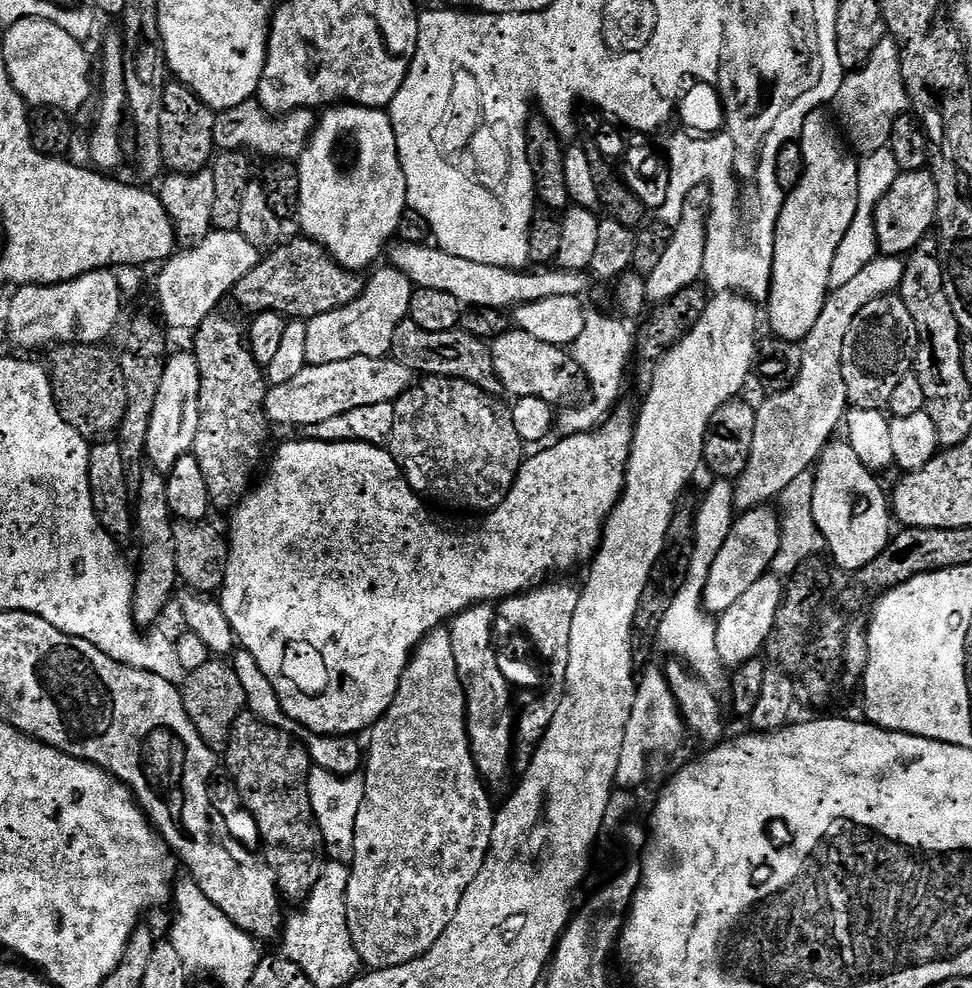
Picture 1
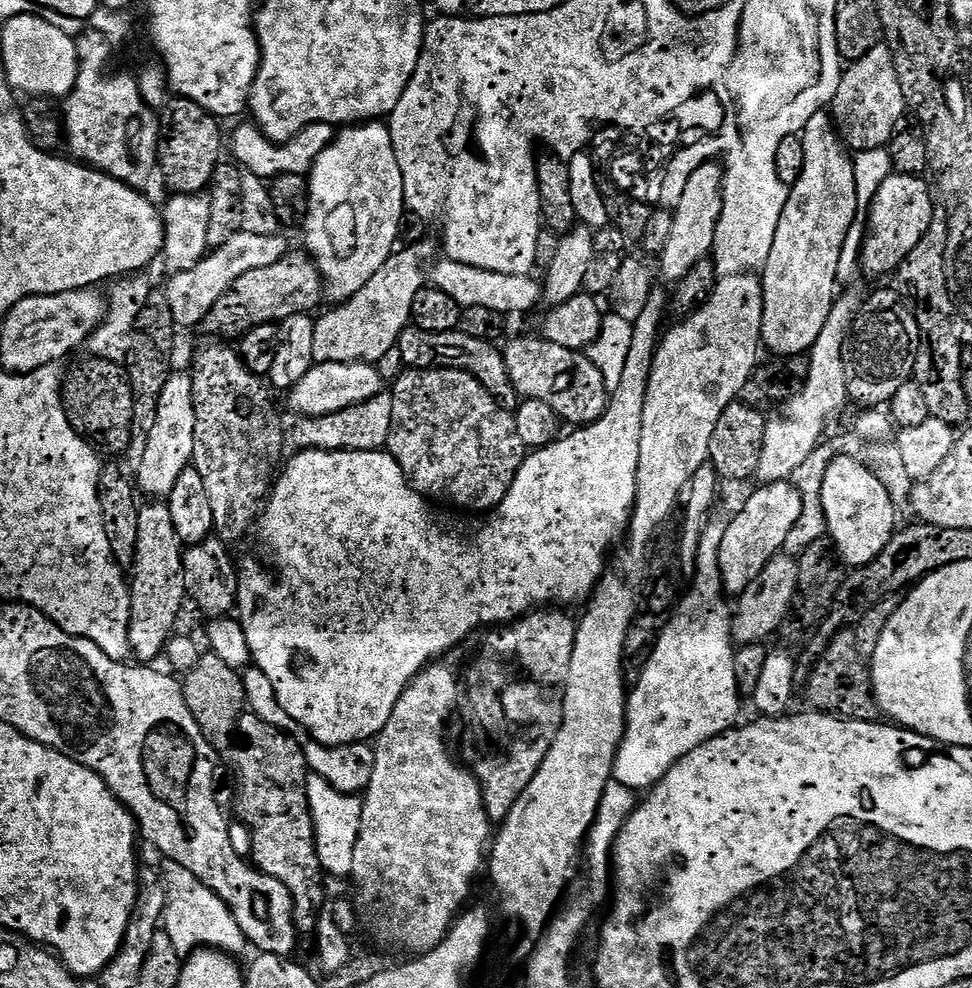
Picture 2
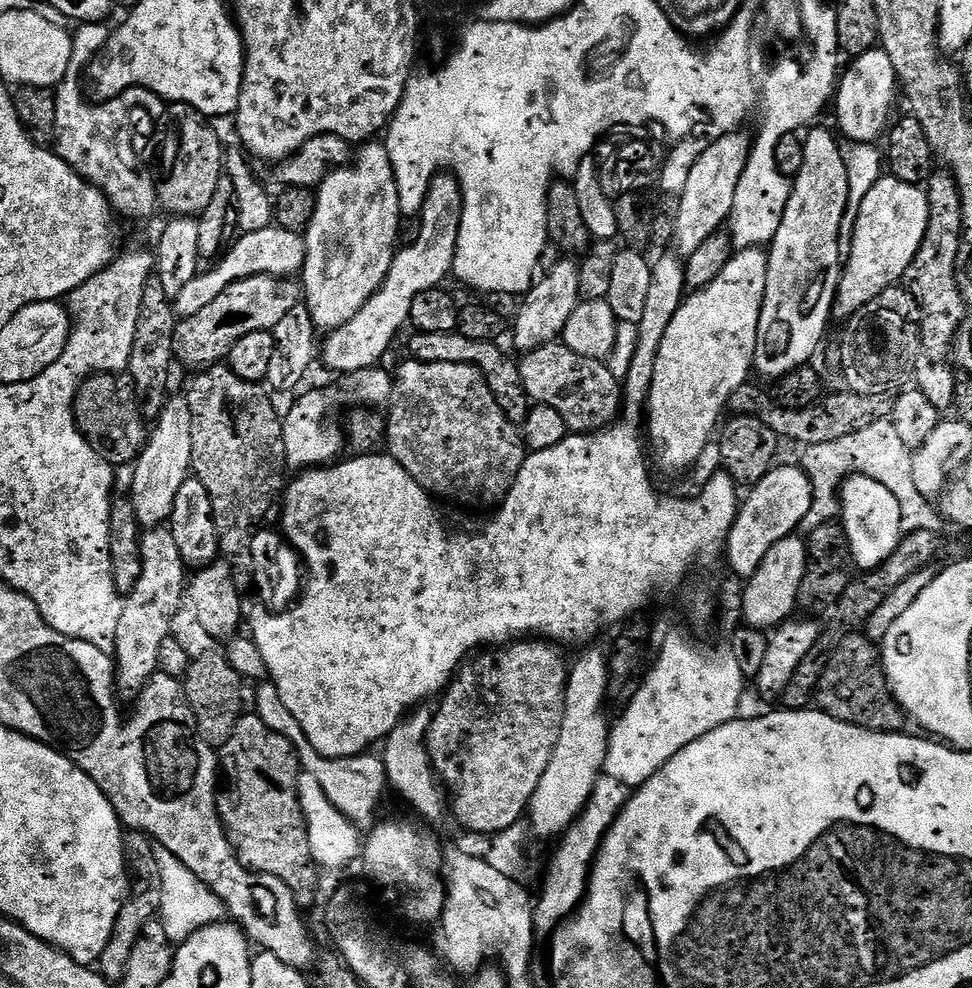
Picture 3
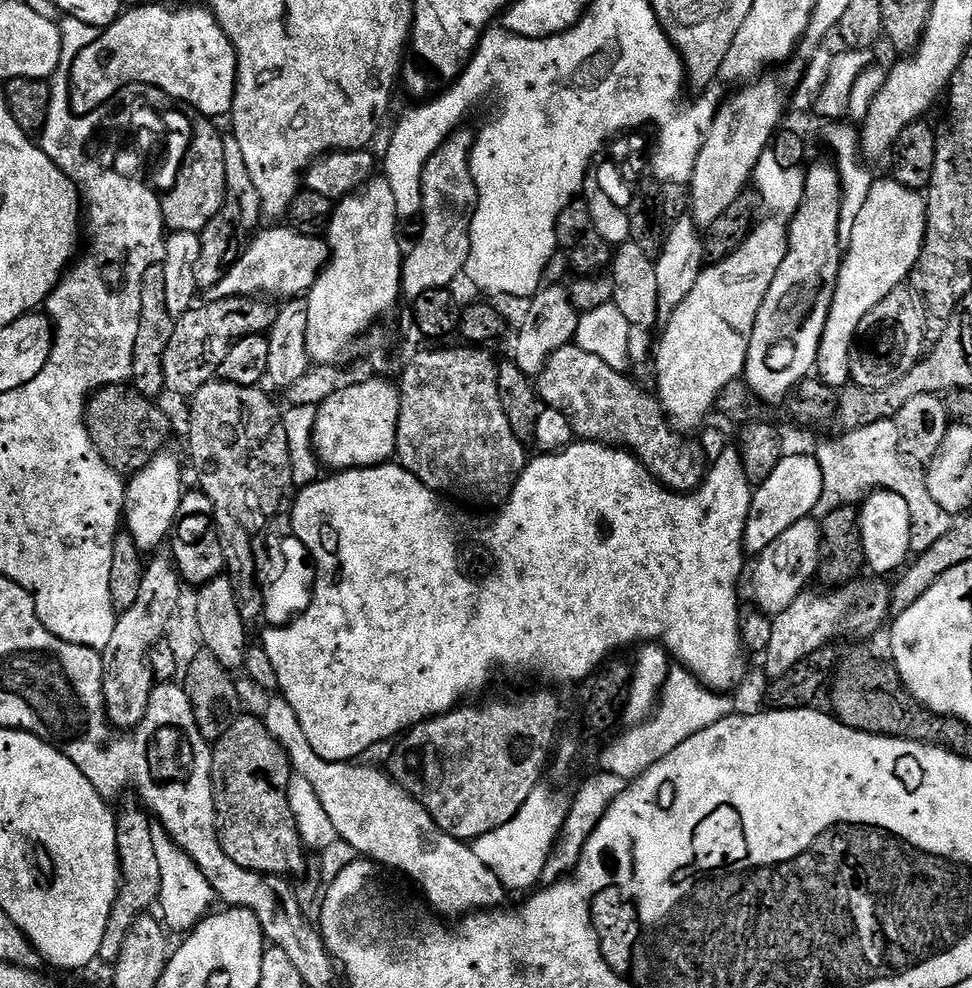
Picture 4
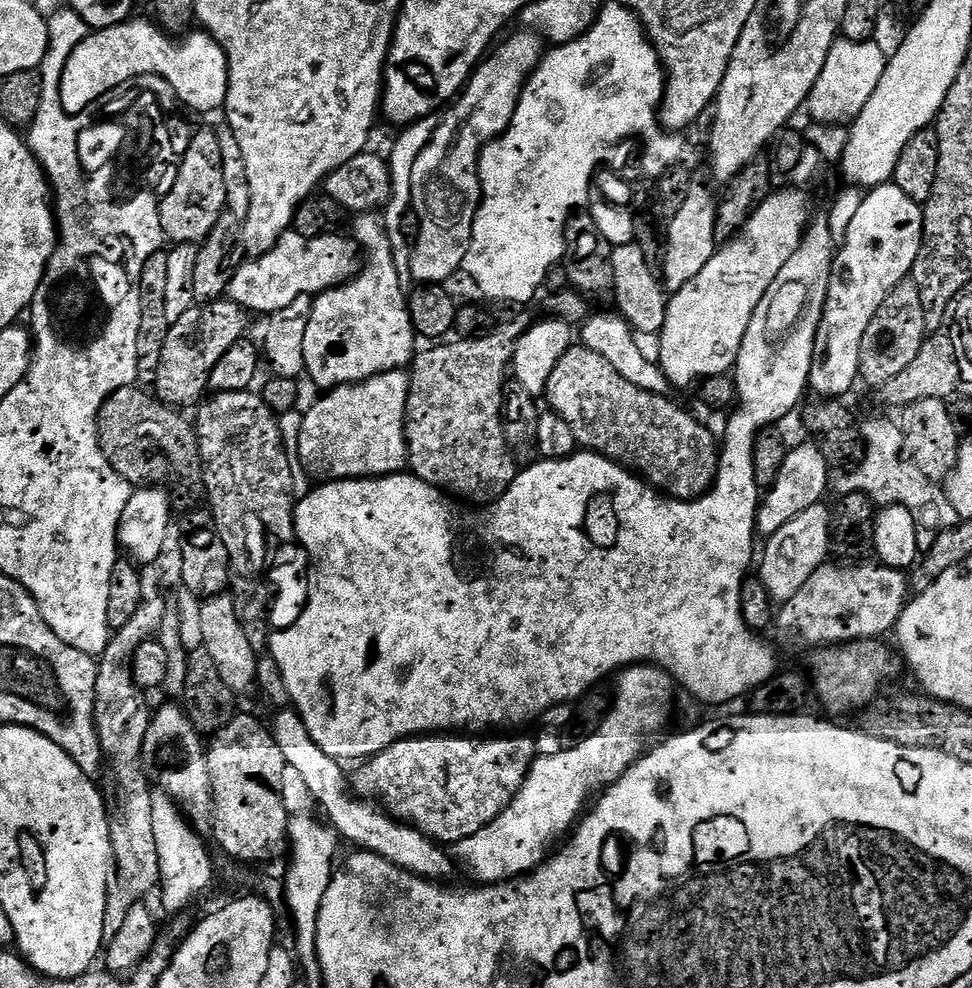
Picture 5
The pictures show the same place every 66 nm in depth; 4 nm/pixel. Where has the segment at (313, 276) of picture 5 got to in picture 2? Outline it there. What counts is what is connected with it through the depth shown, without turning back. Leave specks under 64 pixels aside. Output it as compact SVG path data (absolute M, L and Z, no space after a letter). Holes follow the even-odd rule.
M243 230L233 232L232 236L220 247L211 249L198 266L194 266L185 272L177 272L171 277L166 295L170 302L170 314L174 314L174 322L181 329L203 325L206 314L222 298L222 294L242 274L250 270L262 270L262 266L274 266L283 256L288 255L290 245L283 240L283 235L263 236L262 234L250 234Z

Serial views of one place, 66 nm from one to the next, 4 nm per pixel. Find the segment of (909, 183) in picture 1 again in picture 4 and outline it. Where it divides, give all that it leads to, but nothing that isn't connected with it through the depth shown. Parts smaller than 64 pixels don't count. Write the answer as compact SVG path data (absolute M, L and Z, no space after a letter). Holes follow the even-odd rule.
M880 178L875 181L865 204L855 209L857 217L854 220L850 248L843 253L840 262L840 273L836 279L832 305L828 308L826 326L822 330L822 342L818 346L816 355L815 371L818 373L819 379L834 389L843 389L849 383L852 343L856 340L862 318L866 318L866 314L870 314L870 310L874 310L874 306L878 306L878 302L882 302L882 298L886 298L886 294L901 287L911 277L924 245L925 203L925 197L917 189L902 186L897 180L891 178L885 178L885 180Z

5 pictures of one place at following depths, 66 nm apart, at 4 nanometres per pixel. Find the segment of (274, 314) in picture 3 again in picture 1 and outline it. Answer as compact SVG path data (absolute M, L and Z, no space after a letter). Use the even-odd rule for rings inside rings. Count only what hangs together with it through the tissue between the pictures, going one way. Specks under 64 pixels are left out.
M307 238L289 239L271 249L234 289L236 304L248 314L279 312L285 318L310 321L318 314L345 308L364 292L365 277L349 272L321 244Z

